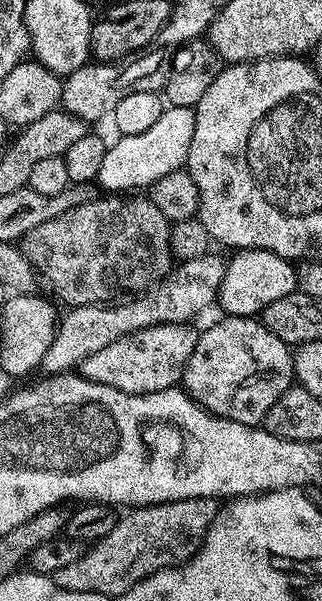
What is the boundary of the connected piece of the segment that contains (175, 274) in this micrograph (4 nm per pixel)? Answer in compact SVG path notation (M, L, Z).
M217 253L196 257L187 263L178 263L170 274L149 293L119 305L97 307L72 307L57 320L54 340L44 354L41 370L47 376L61 375L81 368L85 359L91 359L108 345L120 341L126 335L137 335L152 327L167 327L173 323L190 323L201 311L215 306L218 290L224 281L227 260Z

